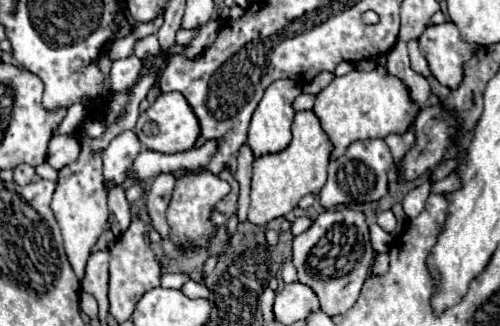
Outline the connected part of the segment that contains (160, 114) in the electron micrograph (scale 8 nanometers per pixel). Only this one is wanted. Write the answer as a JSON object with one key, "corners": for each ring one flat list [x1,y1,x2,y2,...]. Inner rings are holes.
{"corners":[[169,92,169,94,161,94,141,116,139,122,135,126,135,134,139,136,139,140,153,152,161,152,161,154,177,154,177,152,185,152,191,150,197,136,199,136,199,122,195,118,195,114,191,112,191,106,187,104,187,100,183,98,183,94,179,92],[147,122,155,122,159,126,159,134,155,136,145,136,143,134,143,126]]}

